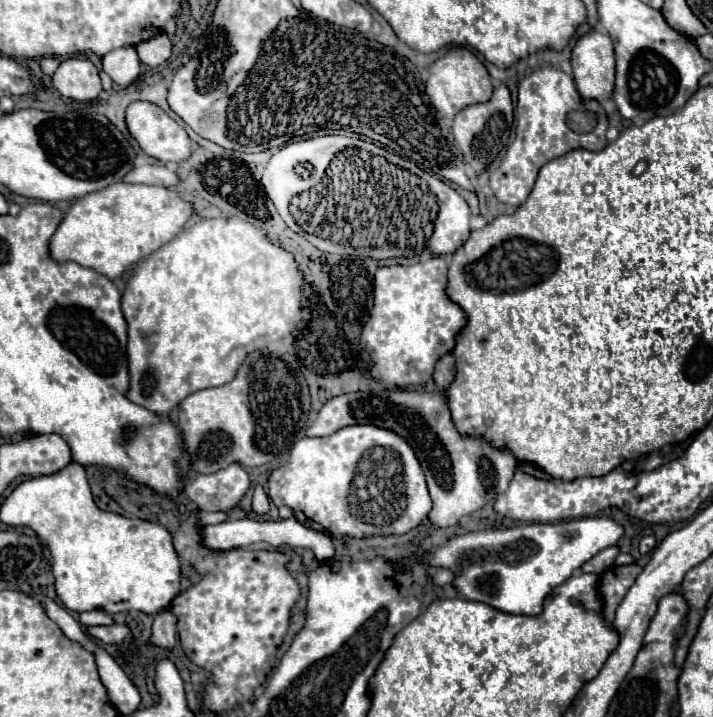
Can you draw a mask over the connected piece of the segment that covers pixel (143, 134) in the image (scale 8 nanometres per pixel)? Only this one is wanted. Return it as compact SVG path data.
M132 102L126 108L126 126L128 126L128 132L132 134L132 138L140 144L140 148L148 156L152 156L156 160L162 160L162 162L182 162L192 152L192 140L188 138L186 130L182 126L178 126L156 104L150 104L150 102Z

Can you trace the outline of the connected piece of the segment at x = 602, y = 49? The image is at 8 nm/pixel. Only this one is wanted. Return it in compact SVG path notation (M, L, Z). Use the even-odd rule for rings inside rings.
M590 32L572 50L572 74L582 100L610 100L614 96L614 44L604 32Z

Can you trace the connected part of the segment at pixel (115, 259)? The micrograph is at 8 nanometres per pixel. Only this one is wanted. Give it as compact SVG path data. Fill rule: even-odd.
M124 182L110 184L82 196L82 200L76 200L68 208L50 240L50 258L62 264L76 262L114 280L138 264L138 260L168 244L192 214L192 204L184 202L170 188Z

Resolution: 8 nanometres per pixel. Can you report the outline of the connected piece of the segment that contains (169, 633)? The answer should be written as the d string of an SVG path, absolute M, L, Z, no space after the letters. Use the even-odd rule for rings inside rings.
M162 610L156 614L148 644L162 650L172 650L176 646L176 616L172 610Z

